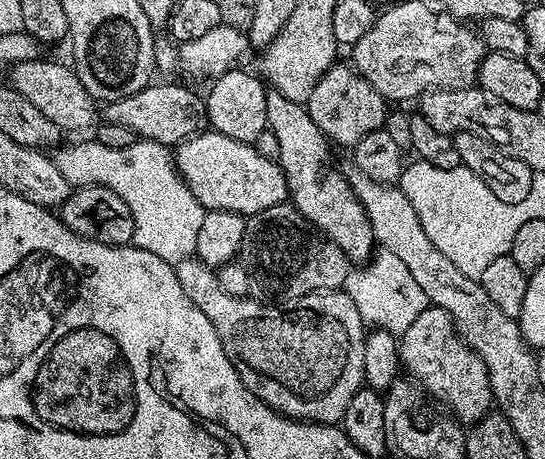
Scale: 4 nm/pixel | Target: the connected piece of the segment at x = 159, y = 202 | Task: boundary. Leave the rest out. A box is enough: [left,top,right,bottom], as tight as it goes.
[52,139,206,266]

